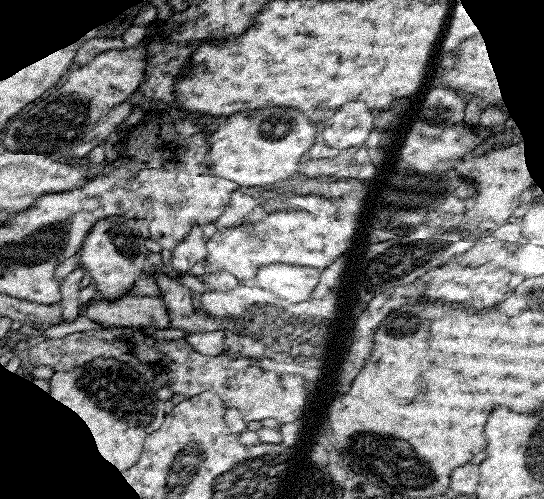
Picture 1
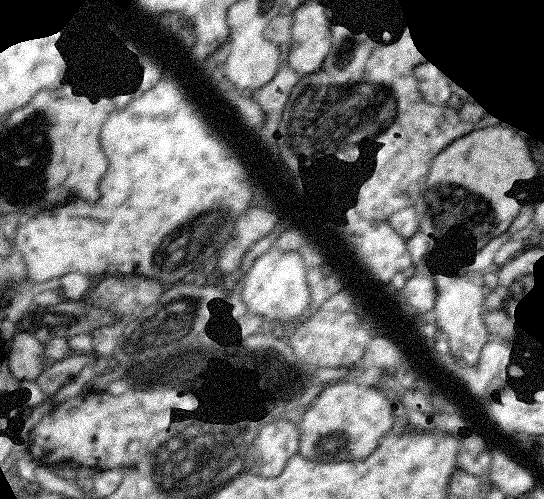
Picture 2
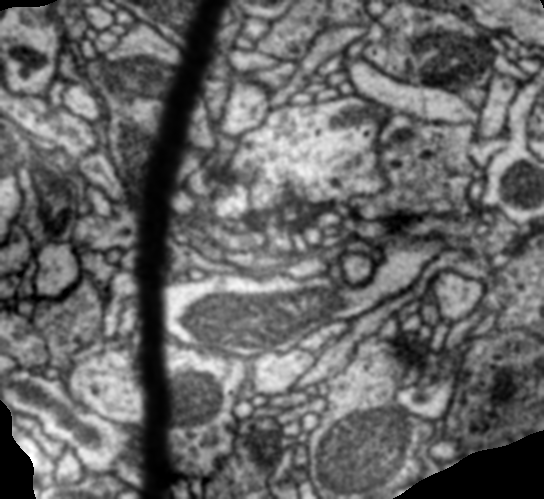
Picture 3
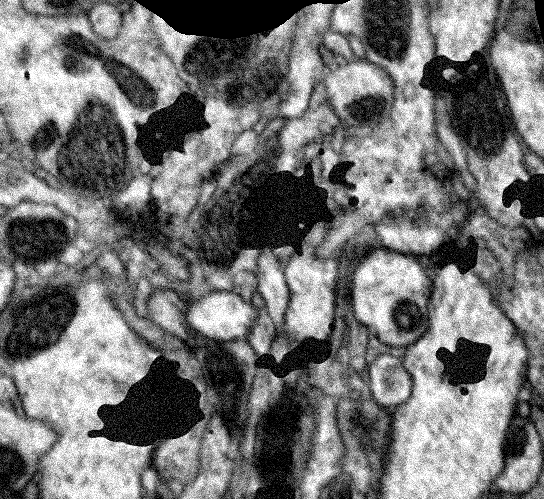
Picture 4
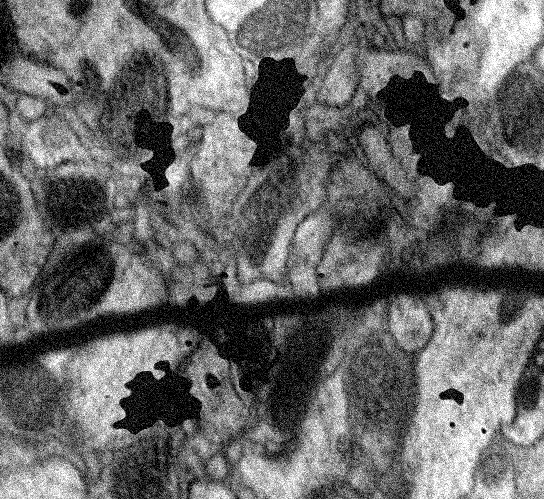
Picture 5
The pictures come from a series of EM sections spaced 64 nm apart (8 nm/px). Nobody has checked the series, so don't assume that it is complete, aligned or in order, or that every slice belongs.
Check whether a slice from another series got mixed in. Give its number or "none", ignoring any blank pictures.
3

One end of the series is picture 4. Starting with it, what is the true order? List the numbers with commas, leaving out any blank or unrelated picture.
4, 1, 5, 2

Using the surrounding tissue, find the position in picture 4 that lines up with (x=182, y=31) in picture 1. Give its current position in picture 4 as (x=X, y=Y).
(x=527, y=262)

